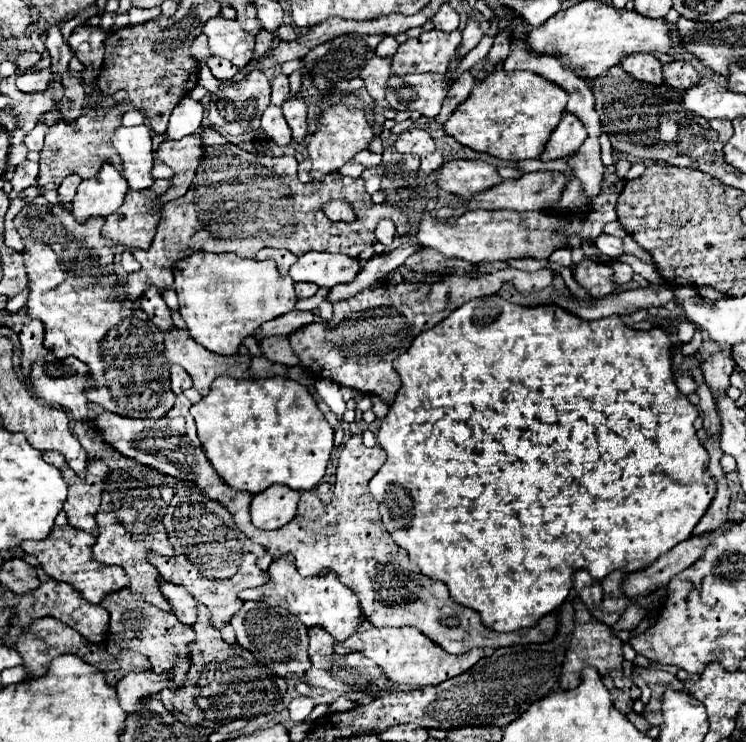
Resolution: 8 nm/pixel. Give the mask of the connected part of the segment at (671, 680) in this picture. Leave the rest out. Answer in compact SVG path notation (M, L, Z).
M635 667L633 673L637 673L639 677L643 677L651 689L651 703L647 705L647 711L661 711L661 699L663 699L663 691L667 687L671 687L673 691L685 691L683 683L667 673L667 671L657 671L657 669L641 669L641 667Z

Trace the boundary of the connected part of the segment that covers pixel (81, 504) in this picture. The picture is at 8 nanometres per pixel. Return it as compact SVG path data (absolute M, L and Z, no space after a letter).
M45 451L43 459L49 465L55 465L69 485L69 495L65 501L65 513L67 513L69 525L75 529L83 529L87 533L99 535L95 513L99 511L99 505L101 505L101 493L105 491L103 483L107 481L109 467L103 461L89 461L87 477L79 479L75 471L71 471L63 455L59 455L57 451Z

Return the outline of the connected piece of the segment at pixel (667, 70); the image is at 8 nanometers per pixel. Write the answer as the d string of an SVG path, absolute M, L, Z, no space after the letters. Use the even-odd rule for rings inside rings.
M673 61L669 65L663 65L663 75L667 85L679 91L687 91L699 83L697 71L687 61Z

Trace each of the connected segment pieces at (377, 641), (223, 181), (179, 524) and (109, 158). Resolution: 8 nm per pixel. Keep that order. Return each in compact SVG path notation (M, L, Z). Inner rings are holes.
M369 627L359 629L355 635L351 635L343 643L335 643L335 651L339 653L363 653L365 657L373 659L393 683L397 685L415 685L415 687L427 687L427 685L439 685L451 677L457 677L465 671L469 671L485 653L483 649L471 649L463 655L451 655L443 651L439 645L435 645L431 639L421 635L413 627Z
M229 143L209 145L205 147L205 159L197 169L187 195L165 203L161 223L149 251L133 251L135 259L141 263L141 271L127 277L127 299L137 303L151 285L155 285L159 291L173 289L173 279L169 279L169 273L173 271L175 263L191 255L191 251L231 251L239 257L255 257L263 247L277 247L289 249L297 257L305 255L307 251L347 253L351 257L357 257L361 245L367 245L369 225L375 225L365 217L393 219L397 223L399 235L407 235L411 231L411 221L407 215L389 203L375 205L361 179L341 175L339 181L313 181L305 185L297 179L295 157L285 155L267 159L267 155L251 155L241 147ZM339 197L347 199L353 205L357 213L355 223L333 223L323 215L321 205L329 199Z
M185 483L175 491L171 509L167 507L165 529L177 555L161 557L151 553L149 563L157 567L159 575L165 581L183 585L187 593L195 597L195 601L209 607L213 613L211 623L217 629L225 627L241 609L243 601L237 595L239 591L267 583L267 571L257 567L257 559L267 553L265 547L247 539L243 531L235 527L233 517L223 509L223 505L207 501L207 497L203 497L203 493L195 485Z
M115 105L111 109L91 109L91 113L85 113L77 119L75 125L67 125L57 121L53 127L49 127L45 137L45 147L41 151L39 161L39 193L45 193L49 189L57 189L59 183L67 177L77 173L81 179L91 179L99 173L99 167L103 163L115 163L119 171L123 171L123 161L119 159L119 153L115 147L111 147L111 135L117 127L121 127L121 117L125 109L123 105Z

